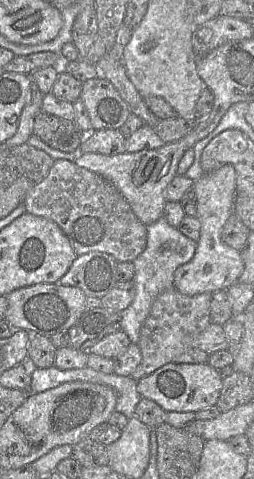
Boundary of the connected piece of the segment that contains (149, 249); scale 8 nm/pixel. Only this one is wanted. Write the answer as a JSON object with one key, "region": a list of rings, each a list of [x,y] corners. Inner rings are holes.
{"region":[[[164,216],[147,226],[146,248],[132,261],[135,268],[133,278],[136,289],[135,297],[133,302],[120,313],[120,329],[127,334],[131,343],[137,344],[141,327],[150,312],[155,298],[162,291],[174,286],[175,270],[193,258],[196,248],[197,242],[182,234],[178,228],[171,226]],[[169,240],[177,241],[181,245],[181,251],[176,252],[172,249],[164,249],[164,243]]]}

